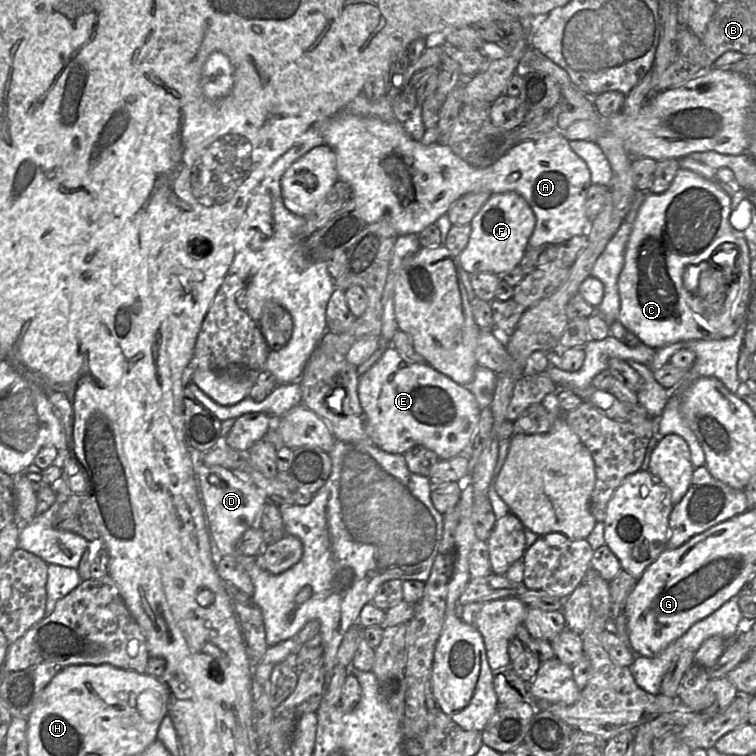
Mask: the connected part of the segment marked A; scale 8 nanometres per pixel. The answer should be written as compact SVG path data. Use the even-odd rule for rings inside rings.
M338 112L315 122L311 127L319 131L324 144L336 154L339 180L350 185L352 199L366 224L386 220L398 235L418 235L447 214L451 205L465 194L515 192L527 201L536 217L529 248L545 243L560 245L577 235L588 236L592 221L586 215L585 201L587 190L592 185L591 173L585 161L571 149L569 140L559 130L553 130L537 140L526 140L515 145L493 165L477 168L455 155L446 144L438 142L424 145L412 139L397 120L383 121L375 117Z

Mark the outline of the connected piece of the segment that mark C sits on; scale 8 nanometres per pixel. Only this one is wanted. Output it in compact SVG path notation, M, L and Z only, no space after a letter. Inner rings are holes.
M679 168L670 187L665 192L660 194L647 192L646 198L643 201L642 205L640 206L638 210L638 214L634 221L632 232L625 251L624 265L618 279L618 290L620 296L620 311L618 314L618 320L623 324L623 326L628 331L634 333L645 345L653 349L659 349L665 345L676 343L679 341L726 339L733 336L738 330L738 328L743 323L746 322L748 307L751 301L751 259L750 259L749 247L743 231L738 230L731 221L731 215L732 215L731 205L732 205L732 195L727 193L716 180L706 179L691 170L687 170L683 168ZM724 244L729 245L737 252L734 258L735 261L733 261L735 270L732 272L731 277L727 276L726 278L728 280L728 285L734 282L734 291L732 291L731 294L729 293L723 305L723 308L719 314L717 314L716 316L704 316L702 314L705 314L706 310L704 309L703 306L700 307L701 300L697 298L696 295L691 294L689 291L686 290L683 284L683 275L686 268L689 265L698 264L701 261L706 261L709 255L712 254L714 255L717 264L721 265L720 260L722 259L718 256L717 252L721 252L721 250L719 249L721 249L724 246Z

